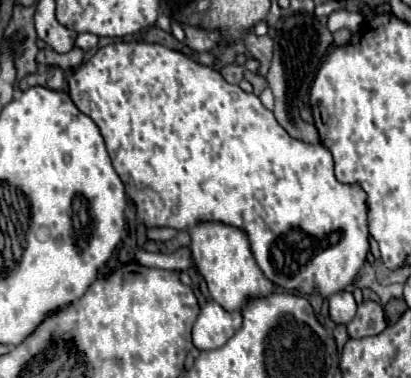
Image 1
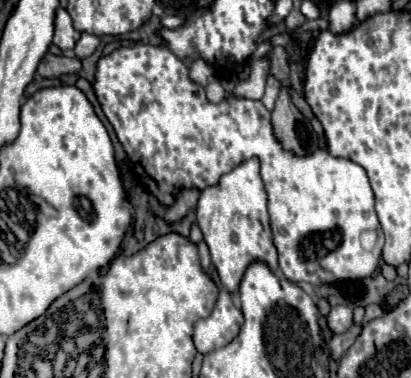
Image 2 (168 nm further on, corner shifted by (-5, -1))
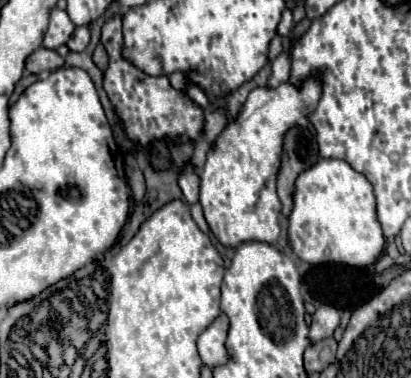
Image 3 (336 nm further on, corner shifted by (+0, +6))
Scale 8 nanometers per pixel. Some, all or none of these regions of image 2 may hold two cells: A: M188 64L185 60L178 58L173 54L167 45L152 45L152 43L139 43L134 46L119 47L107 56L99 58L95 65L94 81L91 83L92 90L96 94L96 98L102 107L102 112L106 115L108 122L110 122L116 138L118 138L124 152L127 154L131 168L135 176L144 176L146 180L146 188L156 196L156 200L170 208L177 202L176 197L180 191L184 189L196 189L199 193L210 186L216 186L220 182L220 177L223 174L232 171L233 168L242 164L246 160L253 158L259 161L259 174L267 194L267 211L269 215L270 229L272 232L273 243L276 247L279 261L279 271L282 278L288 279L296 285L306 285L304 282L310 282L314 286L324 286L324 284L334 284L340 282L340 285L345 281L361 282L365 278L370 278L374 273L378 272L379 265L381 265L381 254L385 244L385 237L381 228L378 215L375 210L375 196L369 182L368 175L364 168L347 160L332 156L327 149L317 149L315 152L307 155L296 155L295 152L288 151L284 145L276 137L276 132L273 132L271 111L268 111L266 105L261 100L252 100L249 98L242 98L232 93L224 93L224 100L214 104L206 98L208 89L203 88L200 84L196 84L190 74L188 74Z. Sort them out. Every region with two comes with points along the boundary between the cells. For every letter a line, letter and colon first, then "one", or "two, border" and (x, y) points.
A: one

